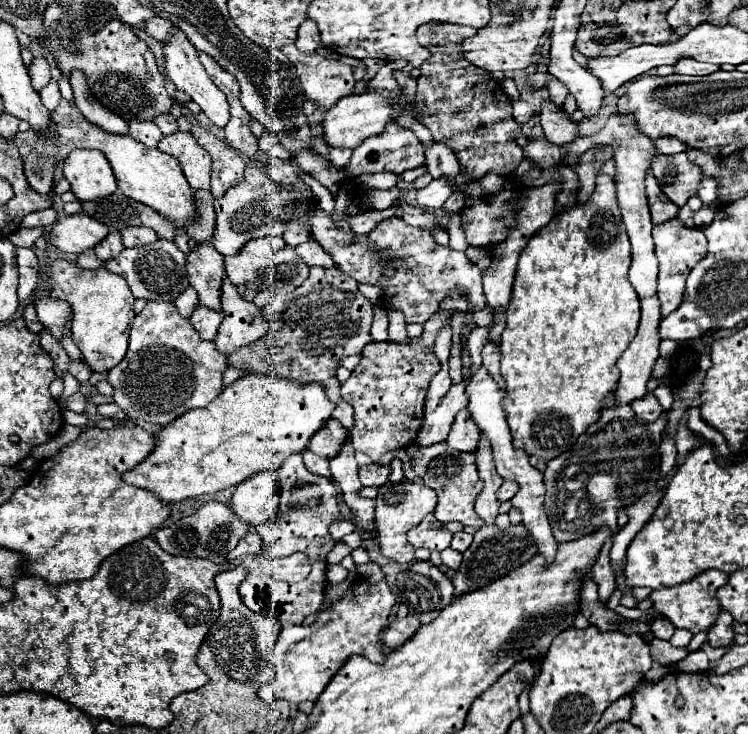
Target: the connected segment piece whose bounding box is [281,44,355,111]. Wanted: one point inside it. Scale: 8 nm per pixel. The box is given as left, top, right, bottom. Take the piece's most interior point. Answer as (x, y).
(325, 81)

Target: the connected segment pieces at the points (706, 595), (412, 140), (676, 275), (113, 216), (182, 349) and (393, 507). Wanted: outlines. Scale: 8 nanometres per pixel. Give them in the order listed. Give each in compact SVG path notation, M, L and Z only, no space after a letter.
M715 569L703 571L703 575L697 575L691 583L679 583L679 587L667 587L667 589L663 587L659 591L653 591L649 595L649 599L653 603L653 609L659 615L667 617L675 627L689 629L691 633L707 631L715 623L715 619L717 619L717 615L721 611L721 605L719 605L719 601L715 597L715 591L721 585L725 585L727 579L729 579L729 575L723 573L723 571L715 571Z
M391 121L385 131L381 135L375 135L371 139L365 139L355 151L353 157L349 161L349 173L359 177L361 173L379 173L379 171L391 171L401 175L407 169L425 165L425 147L423 143L415 137L415 133L411 129L405 129L401 125L397 125L395 121Z
M675 219L655 227L653 229L653 239L655 239L655 255L659 259L659 285L657 285L657 297L661 303L661 317L667 317L679 303L683 301L685 293L685 279L689 271L703 259L705 249L707 249L707 239L701 229L689 229L685 225L675 227Z
M121 191L103 199L83 201L83 213L113 229L123 229L129 225L147 225L155 229L161 239L171 241L175 237L175 227L169 221L157 215L151 207L127 199Z
M149 301L133 319L129 351L125 359L109 371L107 381L115 387L115 403L131 415L155 425L167 425L189 409L209 405L223 391L227 359L215 351L213 341L203 341L189 319L177 313L173 303Z
M387 483L379 489L377 497L375 497L375 533L377 533L377 545L381 549L381 553L397 563L409 563L413 559L415 547L409 545L407 541L407 531L411 527L415 527L429 511L433 511L437 505L437 493L425 485L395 485L395 483Z

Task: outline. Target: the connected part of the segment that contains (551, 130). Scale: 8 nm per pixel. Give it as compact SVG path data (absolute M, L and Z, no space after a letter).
M543 105L539 111L539 121L545 131L545 137L555 145L565 145L577 137L575 123L559 107Z

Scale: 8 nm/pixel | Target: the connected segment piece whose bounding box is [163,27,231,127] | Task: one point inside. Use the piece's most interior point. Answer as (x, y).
(183, 68)

